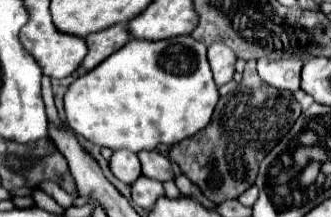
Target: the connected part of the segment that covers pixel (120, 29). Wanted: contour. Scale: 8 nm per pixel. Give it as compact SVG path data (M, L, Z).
M117 23L117 25L109 27L109 29L103 29L103 31L87 35L85 41L87 41L87 57L83 59L81 69L91 71L103 59L107 59L111 53L121 49L129 41L129 33L121 23Z

